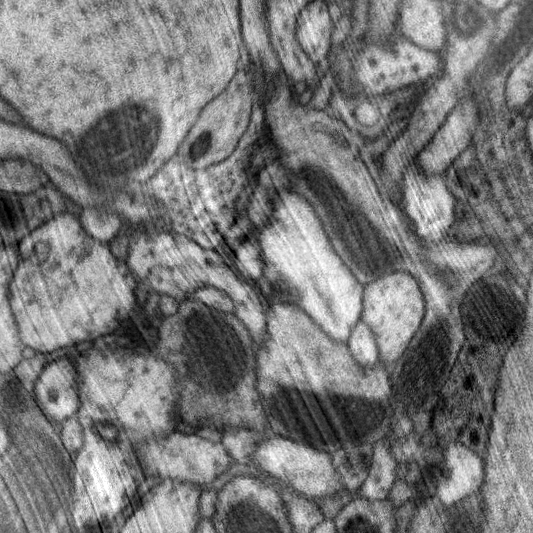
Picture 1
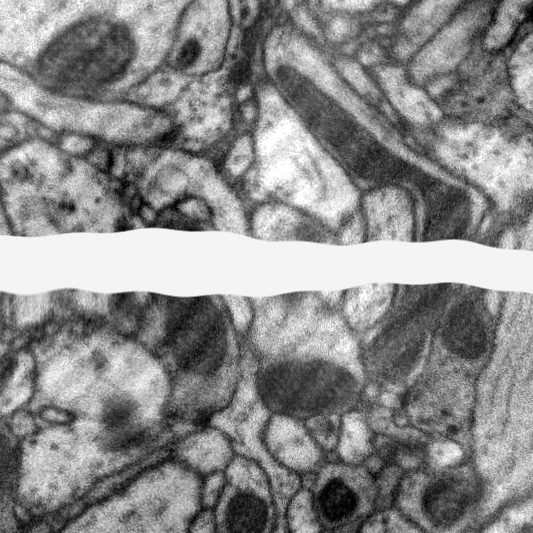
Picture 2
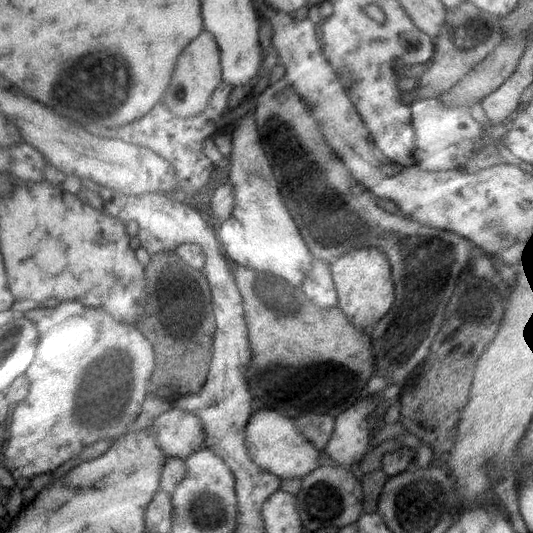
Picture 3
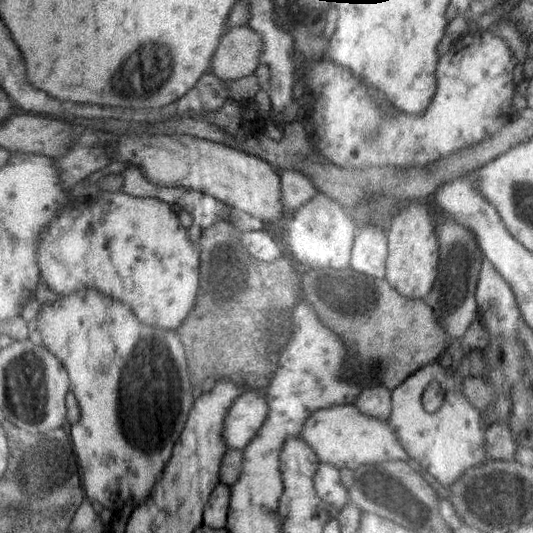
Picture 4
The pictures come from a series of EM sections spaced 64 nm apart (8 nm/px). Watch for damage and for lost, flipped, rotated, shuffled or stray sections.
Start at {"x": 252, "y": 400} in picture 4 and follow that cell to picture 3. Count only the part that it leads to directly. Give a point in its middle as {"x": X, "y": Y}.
{"x": 177, "y": 432}

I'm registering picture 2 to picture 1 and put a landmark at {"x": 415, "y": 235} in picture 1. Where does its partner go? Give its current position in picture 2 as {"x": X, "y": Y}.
{"x": 412, "y": 150}

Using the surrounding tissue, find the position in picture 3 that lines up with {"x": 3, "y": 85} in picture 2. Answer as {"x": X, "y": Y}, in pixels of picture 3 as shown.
{"x": 11, "y": 115}

